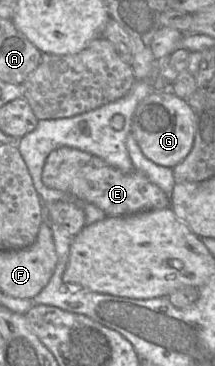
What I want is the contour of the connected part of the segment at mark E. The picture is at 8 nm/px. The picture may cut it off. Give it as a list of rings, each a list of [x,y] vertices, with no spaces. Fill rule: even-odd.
[[[71,147],[57,148],[48,155],[42,171],[42,181],[48,188],[71,193],[97,206],[106,216],[130,215],[171,205],[164,191],[141,172],[134,170],[124,173],[95,155]]]

